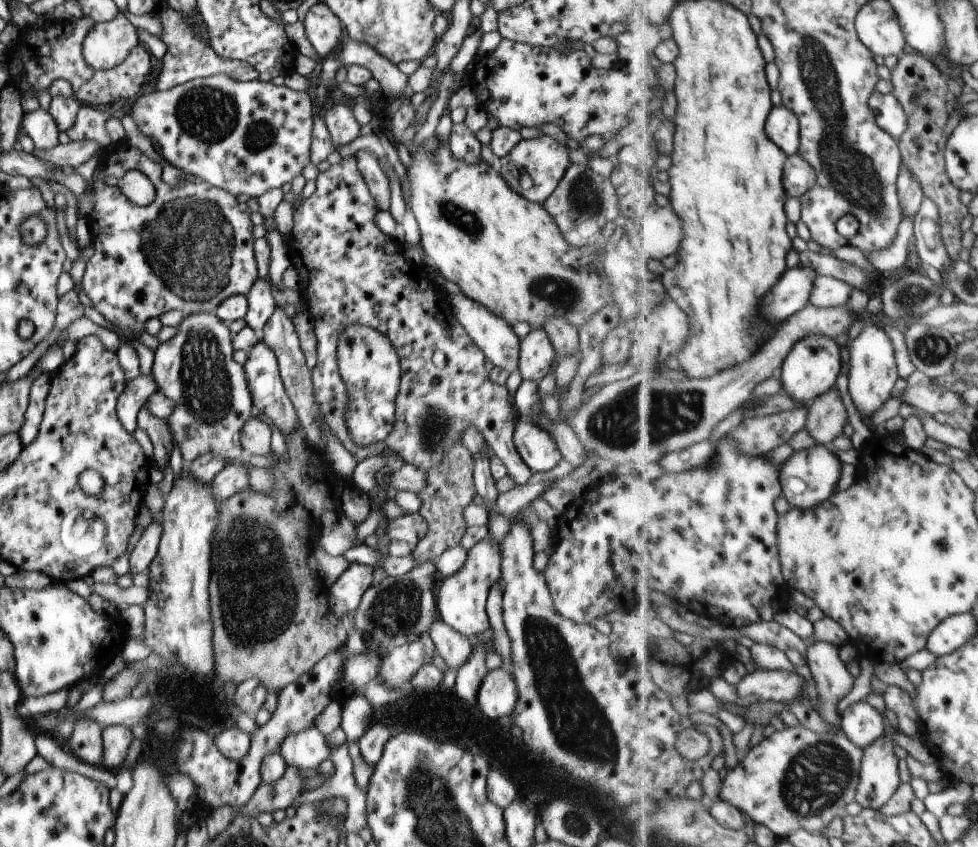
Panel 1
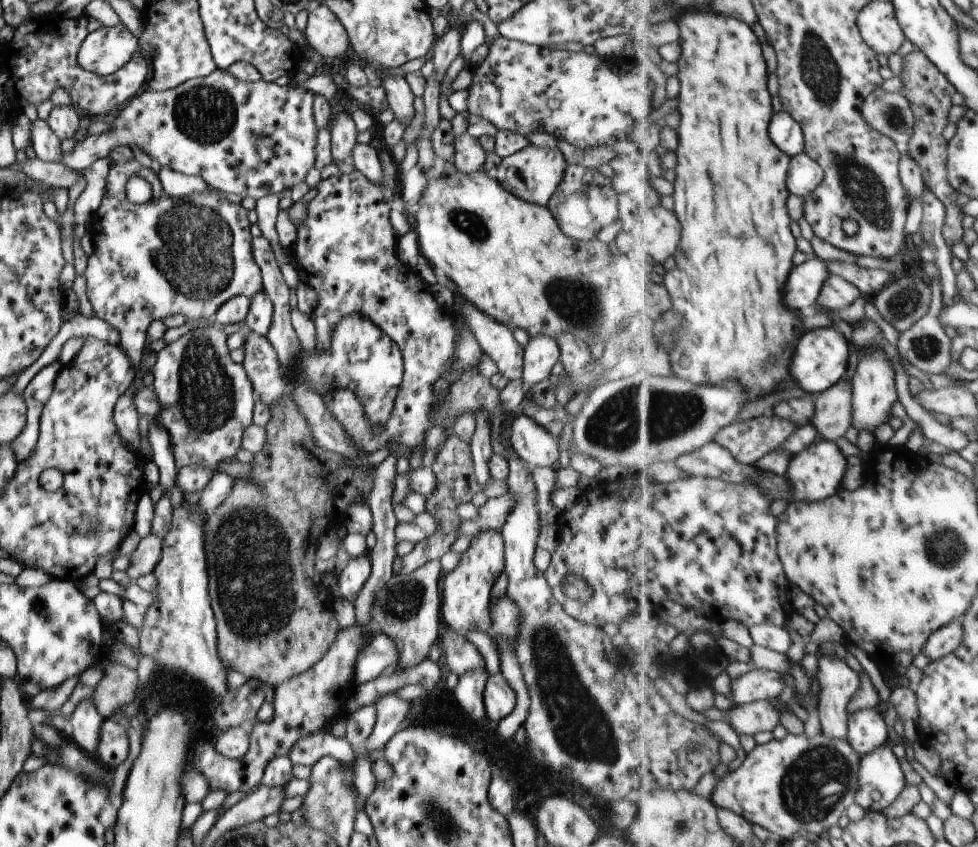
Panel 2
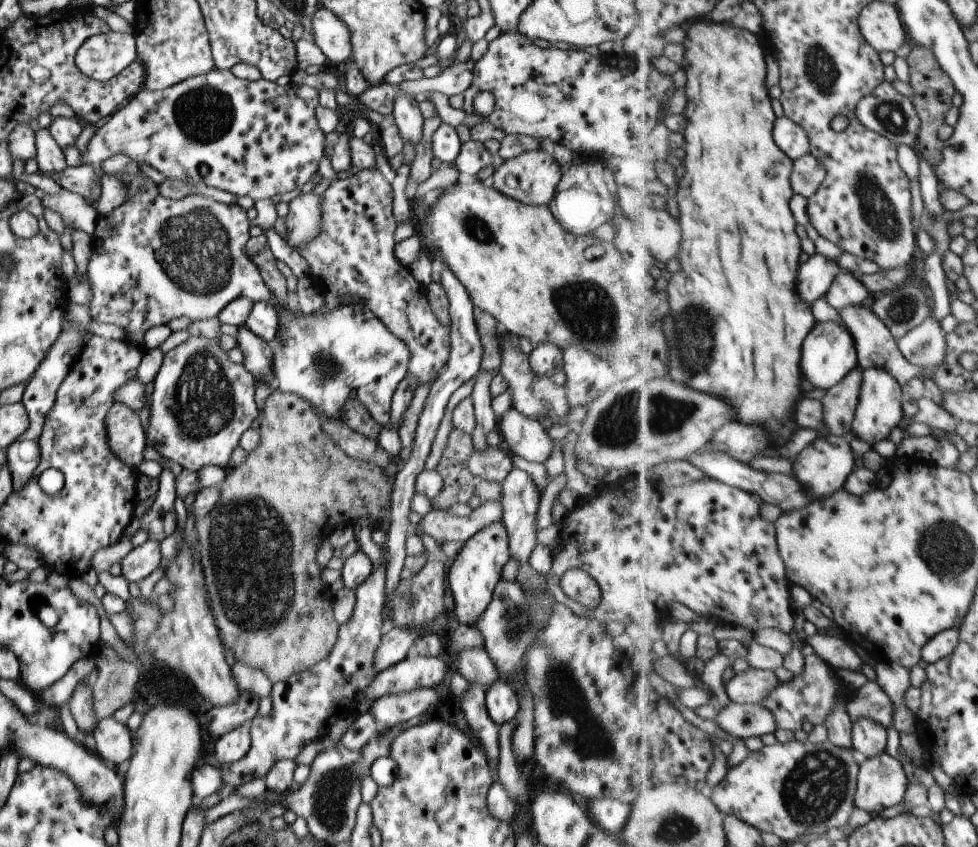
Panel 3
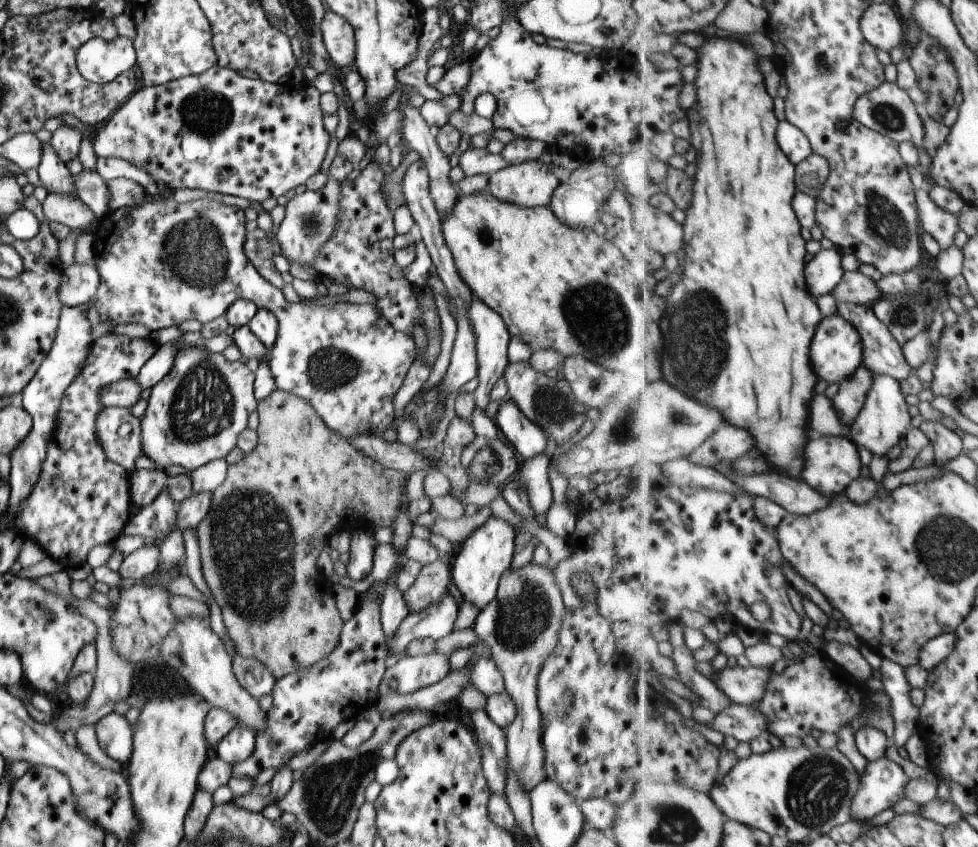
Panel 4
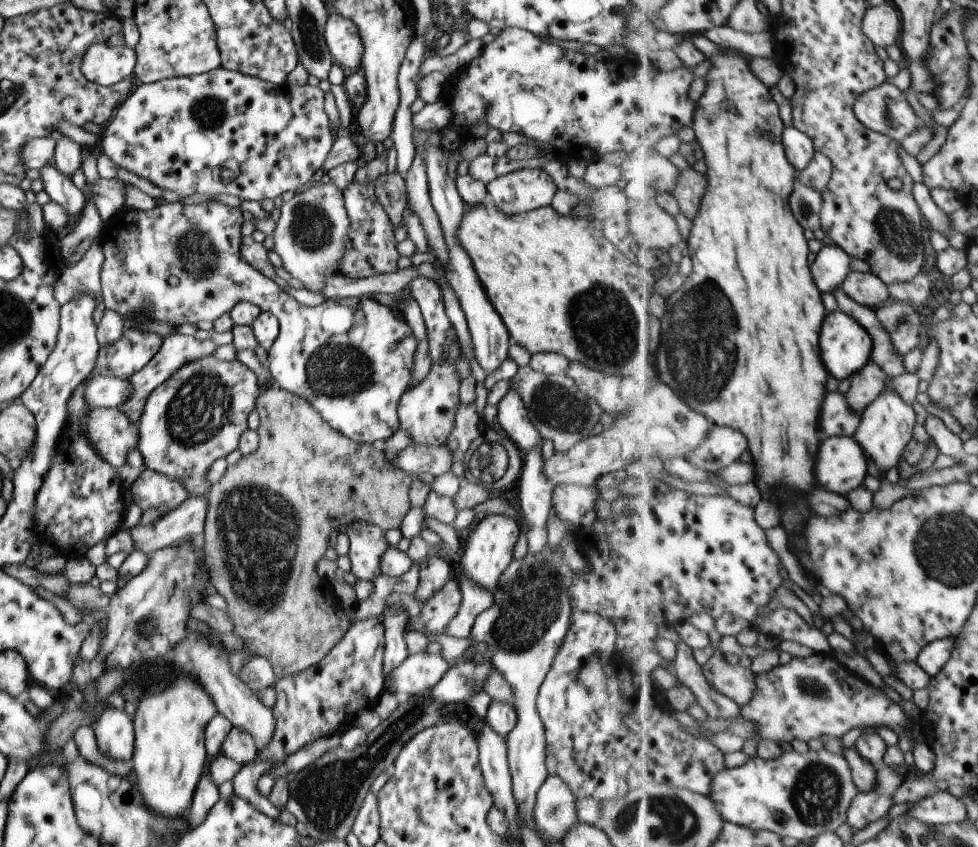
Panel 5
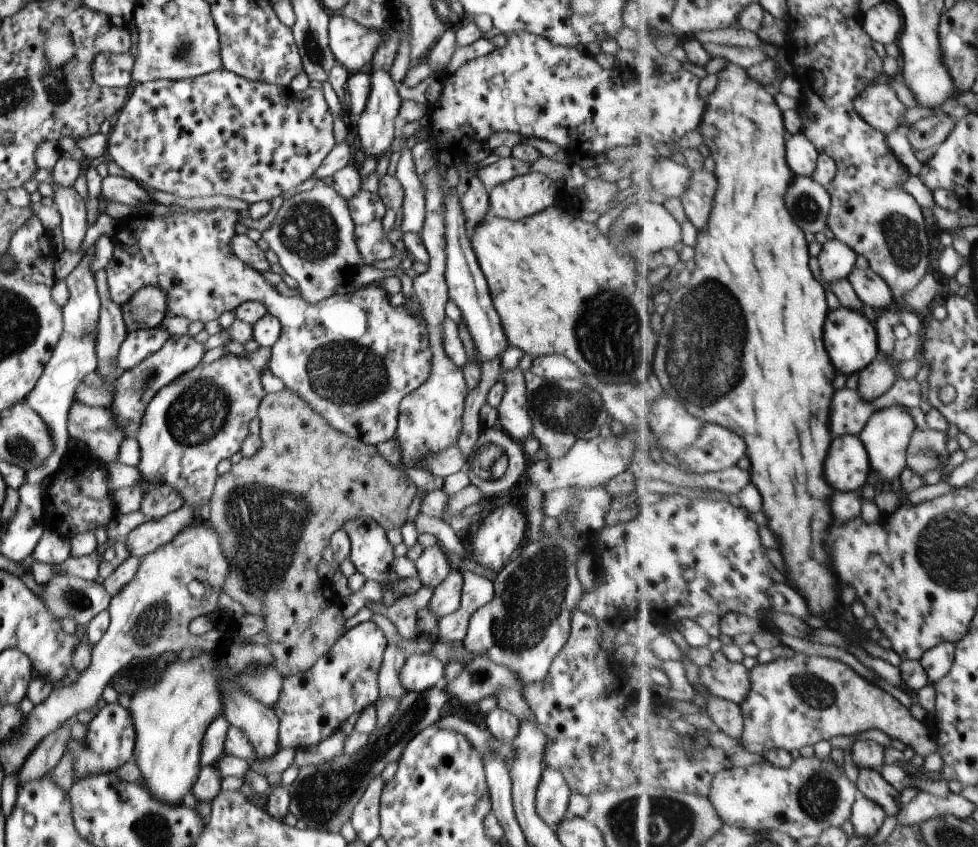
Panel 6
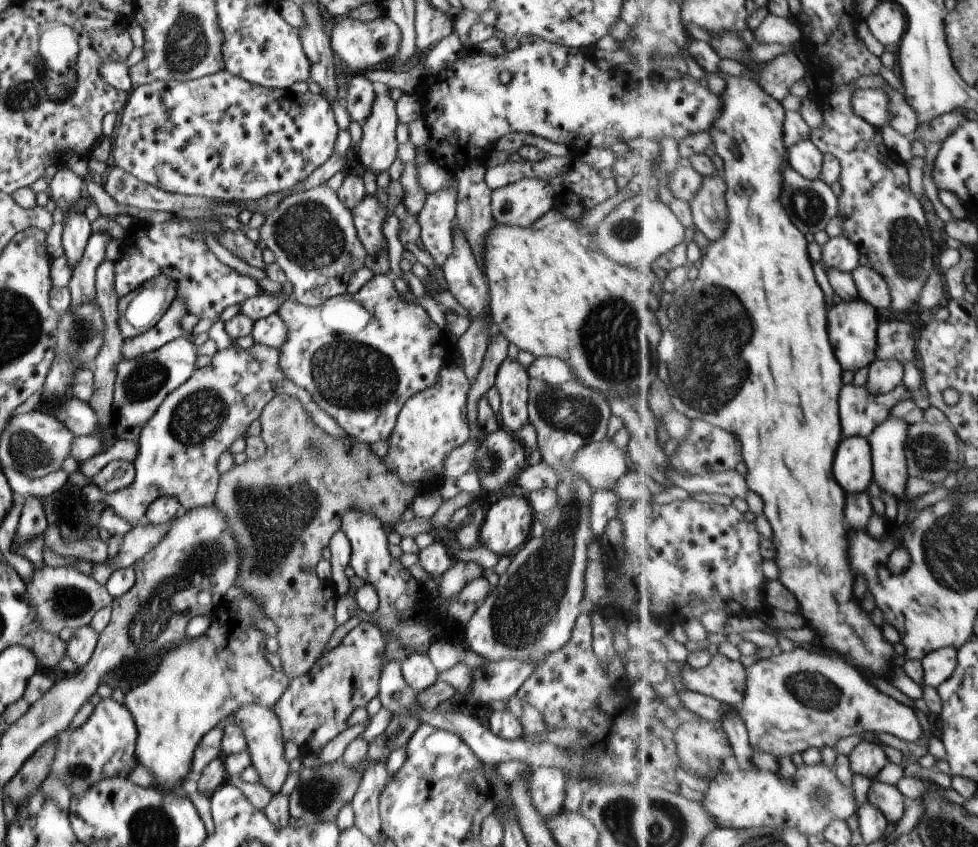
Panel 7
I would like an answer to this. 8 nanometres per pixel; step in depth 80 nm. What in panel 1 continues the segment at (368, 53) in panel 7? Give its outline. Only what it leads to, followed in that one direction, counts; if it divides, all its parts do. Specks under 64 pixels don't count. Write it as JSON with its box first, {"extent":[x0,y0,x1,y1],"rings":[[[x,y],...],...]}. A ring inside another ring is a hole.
{"extent":[301,2,344,60],"rings":[[[318,2],[311,6],[301,21],[305,30],[305,37],[311,43],[318,60],[333,55],[344,38],[339,20],[323,3]]]}

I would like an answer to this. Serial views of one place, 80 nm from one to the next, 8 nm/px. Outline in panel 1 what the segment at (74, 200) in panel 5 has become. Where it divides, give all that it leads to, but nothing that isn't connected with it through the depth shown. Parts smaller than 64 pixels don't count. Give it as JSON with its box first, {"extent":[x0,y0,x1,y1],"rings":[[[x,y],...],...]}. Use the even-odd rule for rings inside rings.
{"extent":[21,108,58,149],"rings":[[[37,108],[33,112],[22,112],[21,130],[34,148],[49,149],[58,144],[57,126],[47,110]]]}

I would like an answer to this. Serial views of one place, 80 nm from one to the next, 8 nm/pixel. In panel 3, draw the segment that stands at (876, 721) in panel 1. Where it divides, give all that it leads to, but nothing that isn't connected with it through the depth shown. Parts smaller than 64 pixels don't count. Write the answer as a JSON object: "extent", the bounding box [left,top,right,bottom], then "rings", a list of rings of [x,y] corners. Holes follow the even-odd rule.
{"extent":[852,719,887,758],"rings":[[[871,719],[854,722],[852,730],[854,748],[860,758],[873,758],[885,753],[887,728]]]}

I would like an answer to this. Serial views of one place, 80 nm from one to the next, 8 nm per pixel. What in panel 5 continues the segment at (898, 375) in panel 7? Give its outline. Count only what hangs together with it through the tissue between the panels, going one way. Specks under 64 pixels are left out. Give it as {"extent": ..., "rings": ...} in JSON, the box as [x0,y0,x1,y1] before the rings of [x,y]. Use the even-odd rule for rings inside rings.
{"extent":[845,360,889,412],"rings":[[[871,360],[851,376],[851,387],[845,394],[848,403],[856,410],[863,412],[888,386],[889,376],[880,364]]]}

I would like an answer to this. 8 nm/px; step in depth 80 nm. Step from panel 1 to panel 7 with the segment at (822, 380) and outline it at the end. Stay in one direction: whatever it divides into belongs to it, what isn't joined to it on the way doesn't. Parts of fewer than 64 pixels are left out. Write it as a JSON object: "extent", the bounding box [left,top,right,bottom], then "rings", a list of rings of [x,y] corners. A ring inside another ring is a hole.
{"extent":[831,299,878,371],"rings":[[[851,299],[834,304],[831,308],[831,344],[835,344],[835,352],[839,352],[839,362],[843,368],[857,371],[874,363],[878,358],[878,328],[877,309],[875,305],[863,300]]]}

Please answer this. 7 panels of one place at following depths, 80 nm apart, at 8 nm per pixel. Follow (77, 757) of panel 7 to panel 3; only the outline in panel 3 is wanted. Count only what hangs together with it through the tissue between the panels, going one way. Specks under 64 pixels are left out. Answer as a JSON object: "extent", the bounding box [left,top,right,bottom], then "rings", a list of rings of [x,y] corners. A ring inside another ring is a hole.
{"extent":[91,717,132,768],"rings":[[[113,717],[98,720],[91,732],[96,756],[116,768],[132,755],[131,736],[127,727]]]}

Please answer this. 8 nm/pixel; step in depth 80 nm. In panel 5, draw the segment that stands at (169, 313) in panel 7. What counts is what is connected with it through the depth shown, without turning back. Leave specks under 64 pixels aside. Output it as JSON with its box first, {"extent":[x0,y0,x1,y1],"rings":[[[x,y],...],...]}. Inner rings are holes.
{"extent":[88,326,163,380],"rings":[[[126,326],[113,344],[98,348],[95,366],[88,378],[101,375],[127,380],[159,350],[163,338],[159,333]]]}

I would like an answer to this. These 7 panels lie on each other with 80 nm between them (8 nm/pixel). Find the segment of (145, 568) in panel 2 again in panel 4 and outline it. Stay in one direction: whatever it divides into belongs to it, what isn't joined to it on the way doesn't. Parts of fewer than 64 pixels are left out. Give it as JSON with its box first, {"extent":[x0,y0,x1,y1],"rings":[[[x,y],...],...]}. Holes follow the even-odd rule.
{"extent":[117,544,159,580],"rings":[[[144,544],[122,558],[117,572],[121,580],[125,578],[127,580],[139,580],[139,578],[152,574],[159,563],[158,546],[155,546],[155,544]]]}

